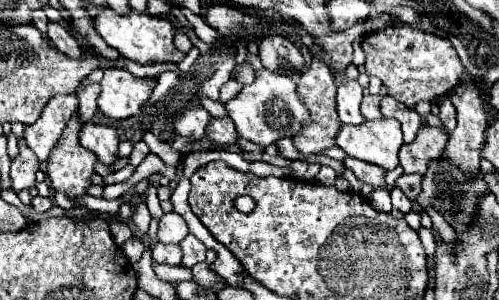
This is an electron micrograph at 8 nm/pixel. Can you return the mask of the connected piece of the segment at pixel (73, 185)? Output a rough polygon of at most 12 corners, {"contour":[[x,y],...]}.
{"contour":[[74,115],[46,163],[52,189],[72,201],[92,185],[92,151]]}

